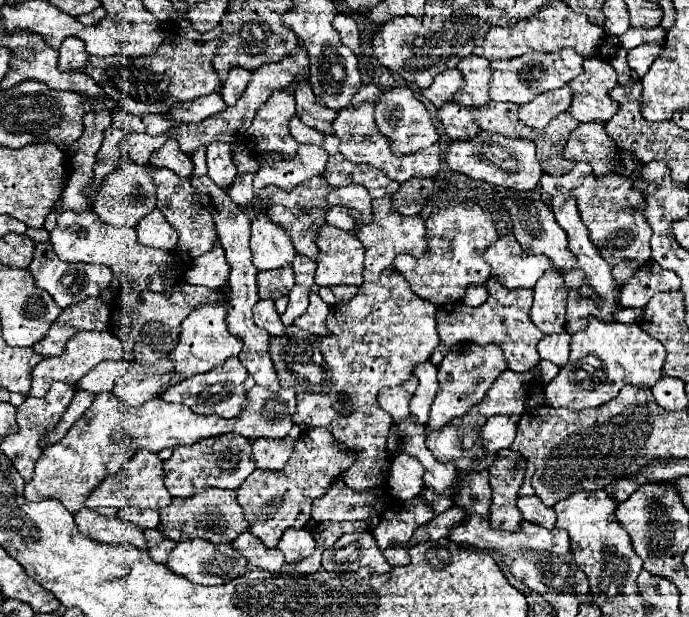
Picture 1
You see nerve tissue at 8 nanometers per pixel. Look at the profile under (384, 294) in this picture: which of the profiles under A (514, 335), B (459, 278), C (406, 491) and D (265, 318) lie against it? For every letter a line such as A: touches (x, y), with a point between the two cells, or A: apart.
A: touches (437, 334)
B: touches (410, 287)
C: touches (389, 472)
D: touches (281, 335)

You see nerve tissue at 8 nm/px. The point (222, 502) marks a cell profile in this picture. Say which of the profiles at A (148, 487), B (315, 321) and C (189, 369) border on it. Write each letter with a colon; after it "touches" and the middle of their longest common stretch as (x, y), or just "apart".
A: touches (167, 505)
B: apart
C: apart

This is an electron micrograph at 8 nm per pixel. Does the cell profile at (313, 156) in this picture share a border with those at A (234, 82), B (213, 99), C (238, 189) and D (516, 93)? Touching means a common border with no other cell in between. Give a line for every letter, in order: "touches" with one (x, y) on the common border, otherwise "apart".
A: apart
B: apart
C: touches (253, 185)
D: apart

